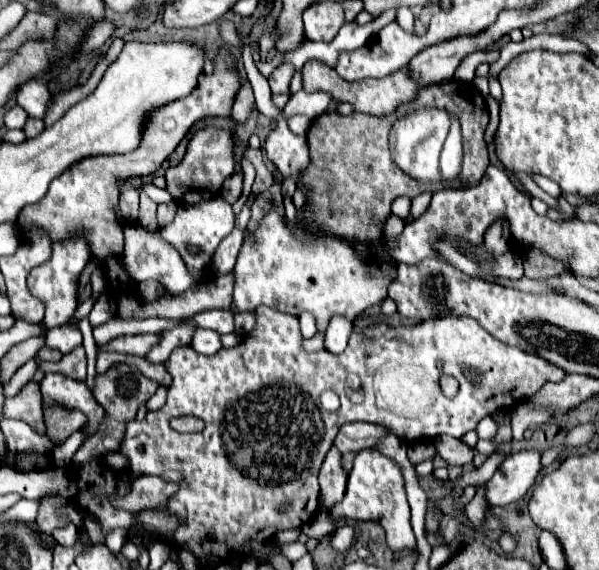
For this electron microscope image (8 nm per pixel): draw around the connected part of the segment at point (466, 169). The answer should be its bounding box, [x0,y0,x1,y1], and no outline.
[400,79,488,186]

